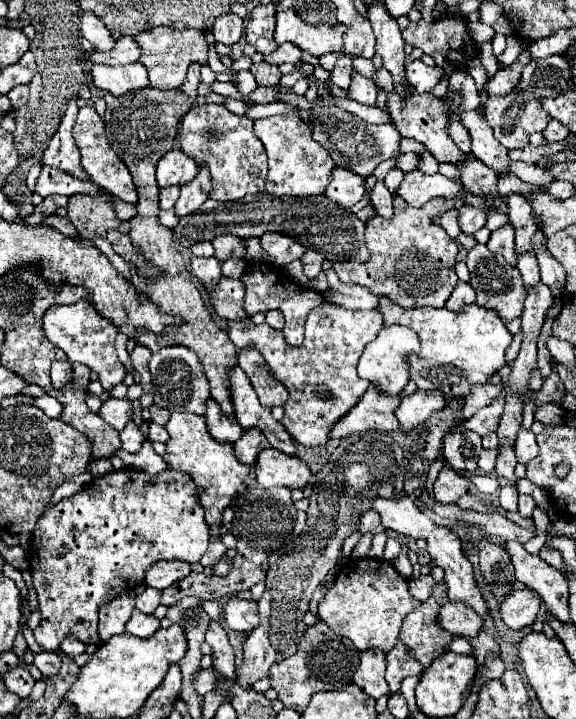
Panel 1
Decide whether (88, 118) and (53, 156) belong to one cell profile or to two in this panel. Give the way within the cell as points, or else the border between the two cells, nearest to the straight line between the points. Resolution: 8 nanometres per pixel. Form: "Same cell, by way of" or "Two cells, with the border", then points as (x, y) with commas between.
Two cells, with the border (80, 109), (72, 133), (80, 150), (81, 166), (91, 176), (94, 183)

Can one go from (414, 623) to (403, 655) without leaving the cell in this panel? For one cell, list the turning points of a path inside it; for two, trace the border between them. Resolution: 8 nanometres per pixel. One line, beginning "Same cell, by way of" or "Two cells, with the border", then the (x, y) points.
Two cells, with the border (399, 638), (403, 640), (405, 644), (408, 644), (415, 651), (417, 660), (421, 662), (424, 668)

